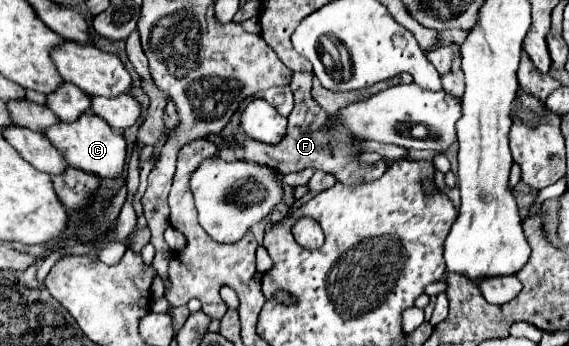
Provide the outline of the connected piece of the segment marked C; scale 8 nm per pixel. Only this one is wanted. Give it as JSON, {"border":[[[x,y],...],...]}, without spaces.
{"border":[[[82,114],[74,122],[54,124],[44,130],[44,136],[54,144],[54,148],[58,148],[58,152],[62,152],[64,160],[74,168],[92,172],[102,178],[116,178],[122,172],[126,160],[126,140],[118,130],[112,132],[112,128],[96,114]]]}

